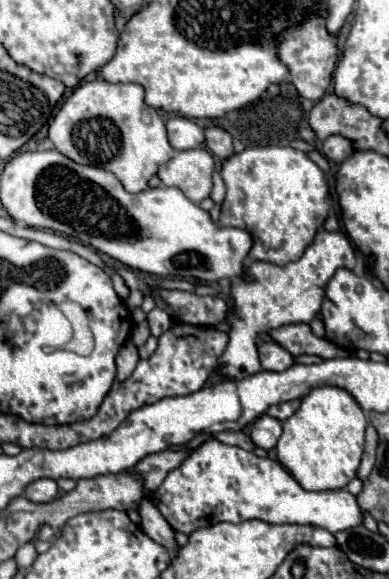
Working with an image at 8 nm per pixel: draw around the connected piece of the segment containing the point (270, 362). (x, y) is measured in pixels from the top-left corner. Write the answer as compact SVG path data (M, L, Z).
M260 340L258 342L258 356L262 370L272 370L272 372L282 372L294 364L294 356L286 352L280 344L272 340Z

